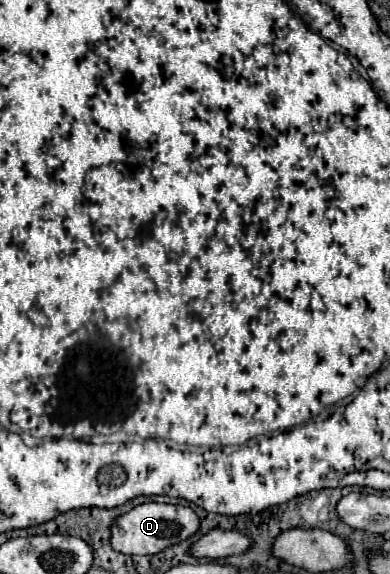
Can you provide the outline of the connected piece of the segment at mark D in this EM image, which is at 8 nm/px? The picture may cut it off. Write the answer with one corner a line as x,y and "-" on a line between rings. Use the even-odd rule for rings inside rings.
146,502
130,510
128,514
116,518
112,524
112,548
122,554
158,554
174,544
180,544
196,534
200,528
200,518
190,506
182,504
158,504
158,502

